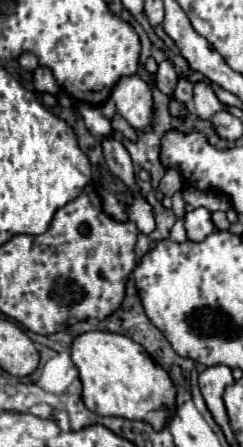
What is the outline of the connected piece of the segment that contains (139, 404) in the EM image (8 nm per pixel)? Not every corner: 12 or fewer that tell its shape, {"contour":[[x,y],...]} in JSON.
{"contour":[[78,335],[72,361],[96,415],[162,431],[170,375],[126,335]]}

